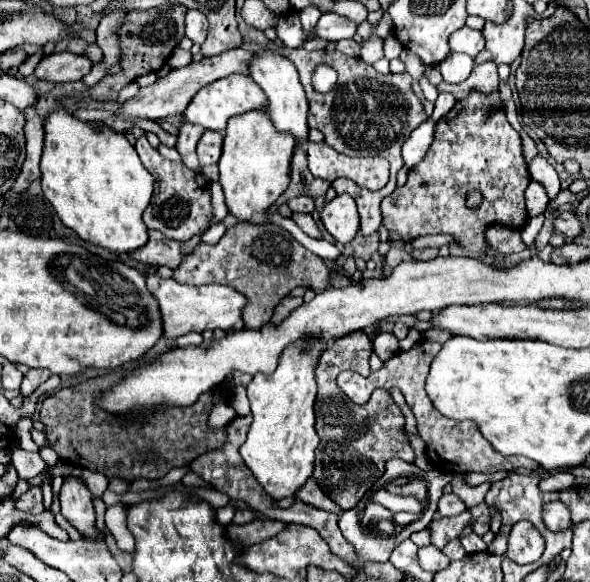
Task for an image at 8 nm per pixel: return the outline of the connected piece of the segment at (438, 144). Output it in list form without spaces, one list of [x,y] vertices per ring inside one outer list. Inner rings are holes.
[[[472,91],[468,99],[458,101],[452,111],[444,117],[444,121],[436,123],[436,137],[426,153],[424,161],[418,163],[418,167],[412,167],[408,173],[408,181],[404,187],[396,187],[388,197],[382,199],[382,219],[388,231],[398,231],[404,241],[412,241],[420,235],[436,235],[436,233],[448,233],[452,235],[466,251],[472,251],[474,255],[484,257],[486,255],[486,227],[490,225],[504,225],[510,229],[522,229],[522,223],[528,221],[528,213],[524,207],[524,191],[530,183],[528,165],[522,157],[522,141],[518,131],[508,123],[504,111],[492,109],[498,107],[498,91],[492,95],[482,95],[478,91]],[[470,191],[482,193],[482,203],[476,209],[470,209],[466,205],[466,197]]]

